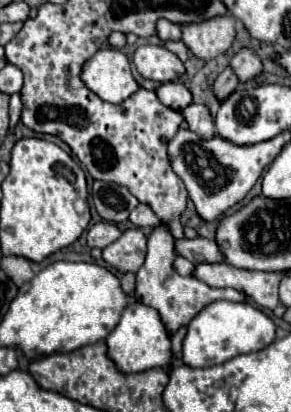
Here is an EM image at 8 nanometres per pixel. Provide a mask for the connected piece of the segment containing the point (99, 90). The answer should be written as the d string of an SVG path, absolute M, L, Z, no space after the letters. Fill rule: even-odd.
M118 49L96 51L96 55L84 63L80 79L92 93L108 103L120 103L138 89L130 63Z

